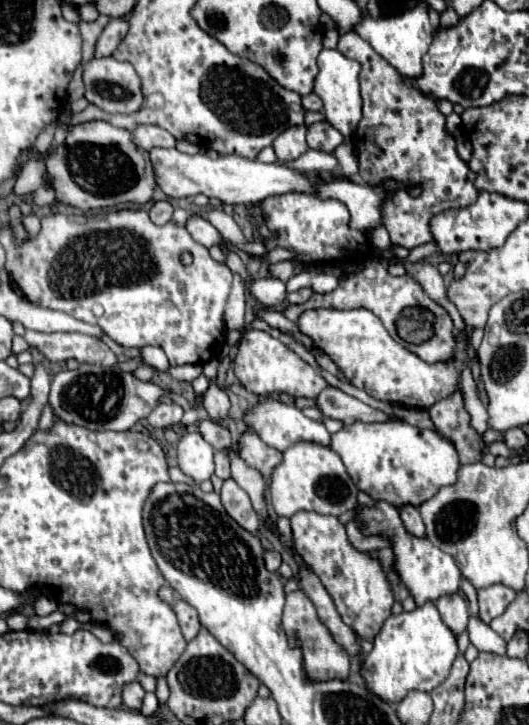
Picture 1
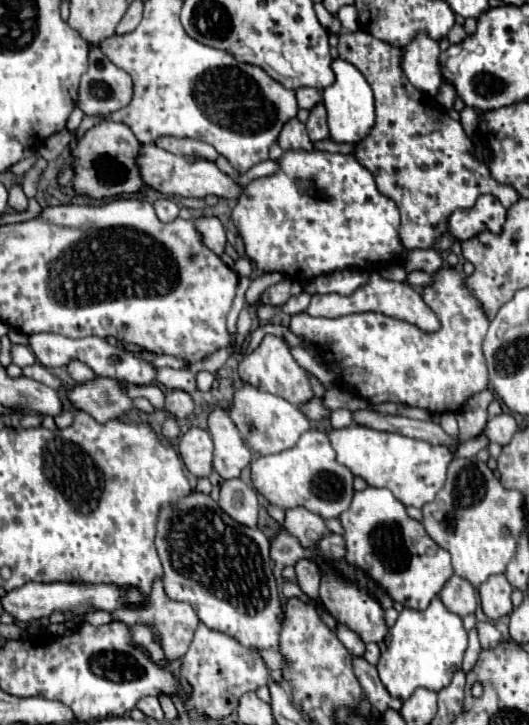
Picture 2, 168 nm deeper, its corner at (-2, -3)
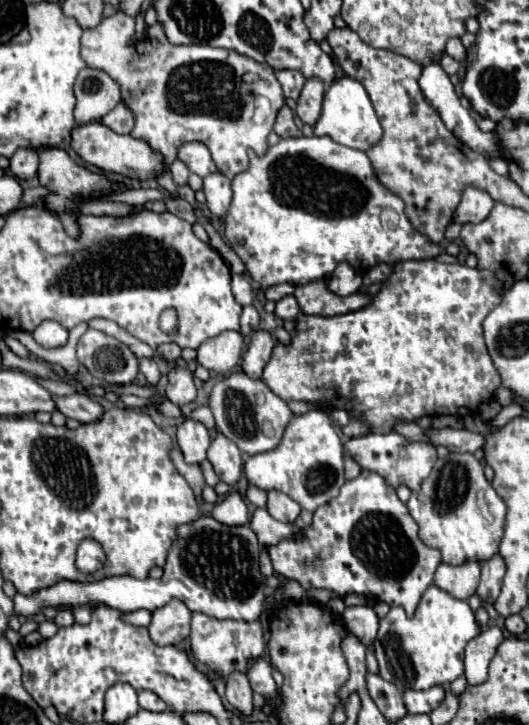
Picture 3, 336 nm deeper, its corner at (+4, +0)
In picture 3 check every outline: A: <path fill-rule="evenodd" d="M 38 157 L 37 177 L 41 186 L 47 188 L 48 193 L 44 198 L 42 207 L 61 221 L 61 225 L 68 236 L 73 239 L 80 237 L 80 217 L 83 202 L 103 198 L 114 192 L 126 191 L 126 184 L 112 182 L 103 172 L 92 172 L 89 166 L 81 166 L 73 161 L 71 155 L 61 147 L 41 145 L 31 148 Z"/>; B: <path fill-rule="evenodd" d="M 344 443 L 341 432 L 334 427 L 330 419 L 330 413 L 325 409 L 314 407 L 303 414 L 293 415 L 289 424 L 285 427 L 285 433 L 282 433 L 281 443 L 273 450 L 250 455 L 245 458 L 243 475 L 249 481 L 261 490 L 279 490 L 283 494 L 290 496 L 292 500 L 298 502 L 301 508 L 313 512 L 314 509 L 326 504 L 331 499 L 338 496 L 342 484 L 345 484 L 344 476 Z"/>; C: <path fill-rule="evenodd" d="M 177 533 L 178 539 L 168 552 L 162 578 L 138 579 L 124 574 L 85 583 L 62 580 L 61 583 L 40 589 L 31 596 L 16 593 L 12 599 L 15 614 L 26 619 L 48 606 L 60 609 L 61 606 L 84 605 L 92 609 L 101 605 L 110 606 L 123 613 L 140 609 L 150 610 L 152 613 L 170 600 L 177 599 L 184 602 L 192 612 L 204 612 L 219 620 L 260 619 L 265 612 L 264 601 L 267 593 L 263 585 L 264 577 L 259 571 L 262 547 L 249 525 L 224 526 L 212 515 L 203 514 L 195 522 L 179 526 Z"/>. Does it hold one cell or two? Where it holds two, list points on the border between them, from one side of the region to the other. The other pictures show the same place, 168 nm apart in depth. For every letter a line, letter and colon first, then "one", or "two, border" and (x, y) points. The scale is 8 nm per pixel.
A: one
B: one
C: one

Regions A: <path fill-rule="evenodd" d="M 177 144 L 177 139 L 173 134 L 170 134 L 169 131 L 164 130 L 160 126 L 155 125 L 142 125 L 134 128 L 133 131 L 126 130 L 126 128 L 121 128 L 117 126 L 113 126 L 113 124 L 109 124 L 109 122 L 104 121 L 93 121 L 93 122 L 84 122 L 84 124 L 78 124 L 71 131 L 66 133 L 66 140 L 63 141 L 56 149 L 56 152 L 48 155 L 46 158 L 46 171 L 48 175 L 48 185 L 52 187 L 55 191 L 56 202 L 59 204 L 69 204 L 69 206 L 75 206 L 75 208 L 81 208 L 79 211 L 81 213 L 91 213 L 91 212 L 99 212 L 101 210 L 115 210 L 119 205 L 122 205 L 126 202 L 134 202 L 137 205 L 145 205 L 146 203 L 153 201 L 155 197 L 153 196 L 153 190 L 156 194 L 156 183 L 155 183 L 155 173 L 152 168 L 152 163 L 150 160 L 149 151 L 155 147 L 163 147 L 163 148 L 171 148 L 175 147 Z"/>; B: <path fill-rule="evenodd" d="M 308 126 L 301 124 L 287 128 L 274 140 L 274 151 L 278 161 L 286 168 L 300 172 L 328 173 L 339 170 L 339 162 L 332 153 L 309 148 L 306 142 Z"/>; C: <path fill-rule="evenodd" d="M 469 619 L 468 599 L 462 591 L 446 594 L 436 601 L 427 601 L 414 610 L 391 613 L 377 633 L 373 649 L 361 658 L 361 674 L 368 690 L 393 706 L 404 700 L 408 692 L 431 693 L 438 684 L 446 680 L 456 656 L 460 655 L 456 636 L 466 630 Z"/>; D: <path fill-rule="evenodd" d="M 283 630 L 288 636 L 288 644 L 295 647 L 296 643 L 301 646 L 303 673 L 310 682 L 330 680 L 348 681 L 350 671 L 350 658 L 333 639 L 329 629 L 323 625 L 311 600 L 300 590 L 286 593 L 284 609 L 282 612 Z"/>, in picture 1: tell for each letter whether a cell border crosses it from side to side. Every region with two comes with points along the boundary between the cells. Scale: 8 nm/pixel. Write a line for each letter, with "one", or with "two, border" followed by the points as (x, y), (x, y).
A: two, border (132, 131), (133, 140), (148, 151)
B: two, border (310, 149), (307, 149), (295, 159), (280, 162)
C: two, border (434, 601), (434, 606), (440, 613), (440, 618), (456, 635)
D: one

